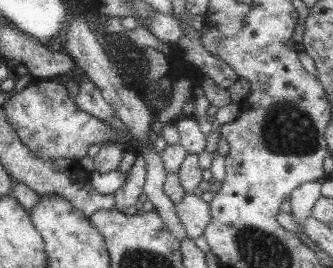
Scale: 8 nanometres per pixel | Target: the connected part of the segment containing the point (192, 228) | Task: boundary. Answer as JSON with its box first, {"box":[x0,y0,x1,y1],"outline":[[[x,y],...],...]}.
{"box":[174,193,211,240],"outline":[[[186,193],[185,197],[174,205],[177,217],[185,227],[187,238],[194,240],[201,237],[211,220],[210,205],[193,193]]]}

